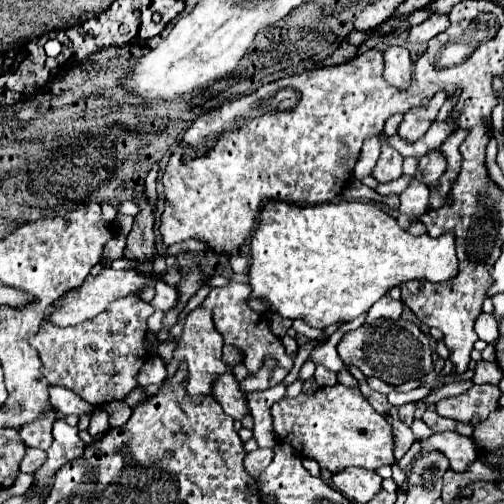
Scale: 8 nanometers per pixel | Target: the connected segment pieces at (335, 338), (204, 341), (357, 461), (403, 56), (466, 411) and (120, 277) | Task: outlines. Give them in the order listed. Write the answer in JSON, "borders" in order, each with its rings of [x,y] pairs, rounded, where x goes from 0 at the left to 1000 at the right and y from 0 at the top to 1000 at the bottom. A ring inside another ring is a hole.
{"borders":[[[[728,621],[698,637],[683,641],[655,667],[643,687],[619,694],[615,710],[619,710],[627,722],[643,722],[651,734],[659,734],[659,738],[667,738],[667,742],[671,742],[675,734],[683,734],[683,718],[675,714],[675,706],[671,706],[671,698],[667,698],[667,688],[685,661],[704,655],[722,643],[726,627]]],[[[393,607],[389,615],[381,615],[373,623],[369,643],[365,643],[361,675],[357,675],[349,698],[345,698],[341,718],[329,726],[329,734],[333,734],[329,754],[341,754],[345,750],[345,742],[357,730],[357,718],[365,718],[373,726],[373,750],[361,758],[361,766],[365,766],[365,774],[377,786],[417,786],[421,782],[421,770],[425,770],[425,758],[448,734],[456,734],[456,726],[448,726],[440,718],[440,667],[425,655],[425,643],[421,643],[421,631],[417,631],[417,615],[401,615]]],[[[667,762],[639,766],[623,782],[599,778],[587,790],[560,790],[540,806],[540,829],[552,869],[583,885],[595,905],[627,913],[639,933],[663,940],[690,925],[750,933],[786,917],[778,841],[734,806],[710,770]]],[[[774,91],[762,103],[762,155],[774,171],[790,179],[810,179],[817,167],[821,123],[813,103],[798,91]]],[[[944,762],[929,778],[881,790],[865,802],[865,817],[881,829],[897,829],[925,841],[948,841],[968,829],[972,817],[992,810],[996,774],[980,762]]],[[[206,532],[202,544],[194,548],[175,548],[171,560],[159,571],[147,571],[139,579],[131,579],[131,587],[119,599],[119,611],[99,627],[95,639],[115,643],[115,647],[151,647],[167,635],[179,635],[187,627],[194,627],[198,619],[206,619],[214,611],[218,599],[258,587],[258,583],[274,583],[278,575],[294,571],[298,563],[298,548],[286,540],[274,540],[266,532],[246,532],[246,536],[226,536],[226,532]]]]}

